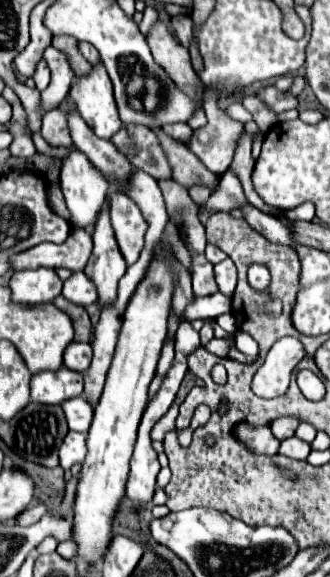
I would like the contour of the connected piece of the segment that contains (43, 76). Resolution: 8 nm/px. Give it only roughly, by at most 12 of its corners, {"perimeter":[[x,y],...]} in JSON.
{"perimeter":[[44,60],[36,68],[34,82],[38,90],[46,90],[50,70]]}

